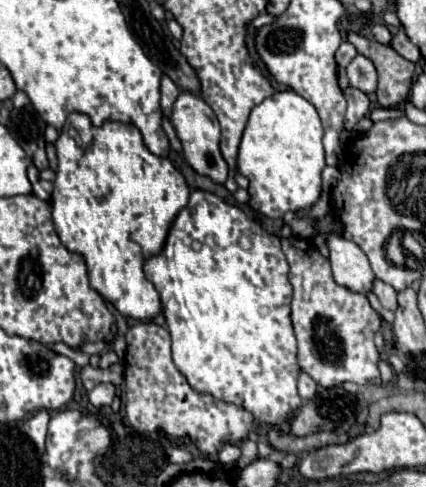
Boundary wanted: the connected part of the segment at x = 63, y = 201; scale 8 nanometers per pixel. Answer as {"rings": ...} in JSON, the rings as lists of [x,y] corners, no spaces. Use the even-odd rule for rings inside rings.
{"rings":[[[74,112],[68,116],[68,122],[54,146],[58,152],[58,170],[52,192],[52,220],[60,240],[68,250],[84,256],[90,286],[100,296],[110,300],[120,314],[136,320],[154,318],[162,304],[154,284],[144,278],[142,264],[146,258],[162,250],[174,216],[188,204],[190,190],[184,182],[184,176],[168,158],[156,156],[144,146],[142,134],[134,124],[108,120],[102,126],[92,126],[86,114]],[[68,126],[76,128],[78,140],[68,136]]]}

